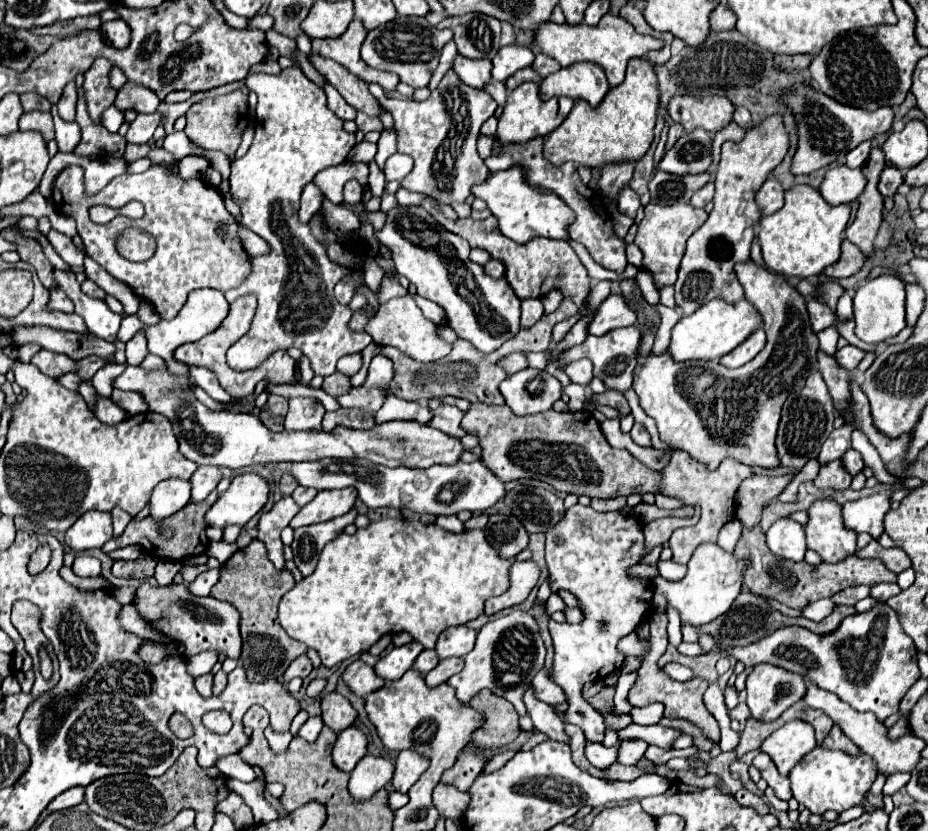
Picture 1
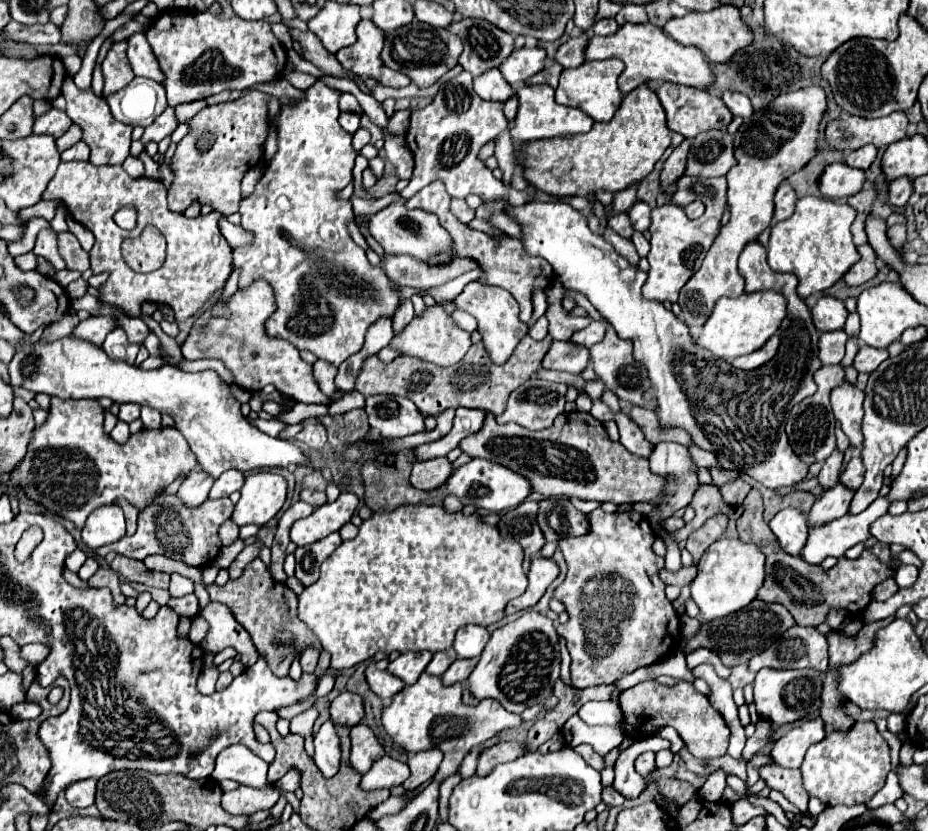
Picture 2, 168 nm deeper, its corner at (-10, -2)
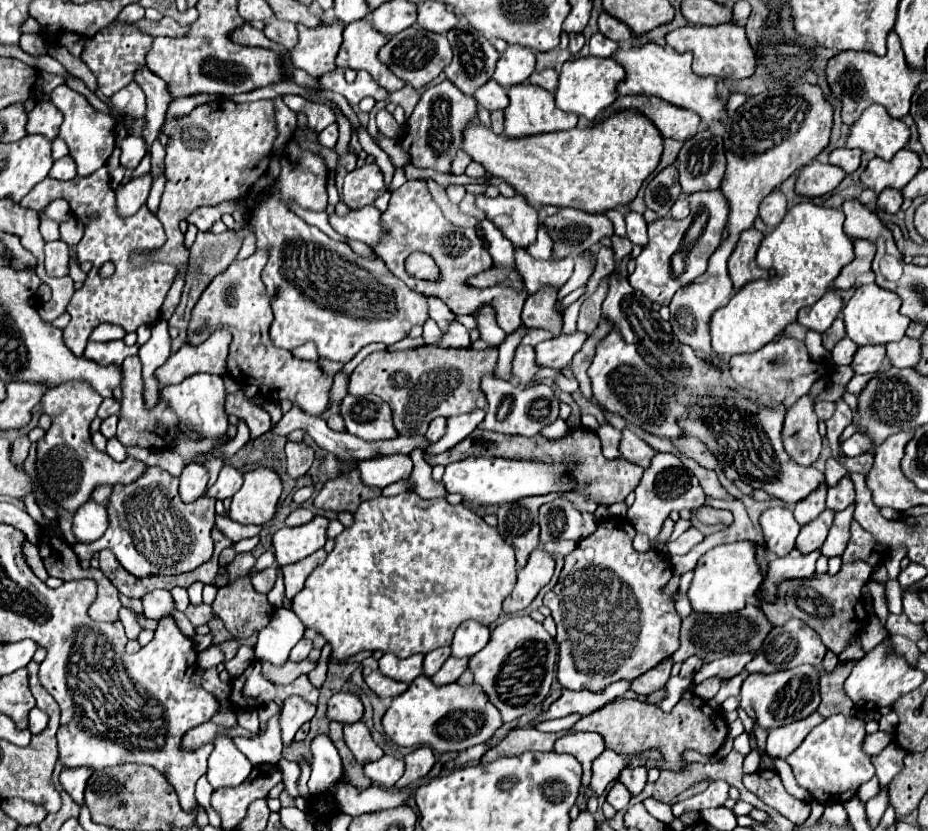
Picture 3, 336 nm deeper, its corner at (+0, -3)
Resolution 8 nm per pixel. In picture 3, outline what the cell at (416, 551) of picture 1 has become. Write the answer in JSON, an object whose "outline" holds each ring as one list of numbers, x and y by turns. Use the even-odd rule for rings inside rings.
{"outline":[[405,491,397,497,377,497,377,499,369,499,365,503,361,503,361,507,355,513,355,523,345,529,341,535,335,537,335,549,327,555,325,563,319,565,305,581,303,591,293,599,293,611,299,615,299,619,303,621,305,627,313,627,317,629,327,643,333,647,331,655,335,659,347,659,359,651,383,651,383,653,395,653,397,657,405,659,411,657,415,653,429,653,437,647,443,645,451,645,455,629,467,621,467,619,475,619,483,625,491,625,493,621,497,621,497,617,501,615,501,603,503,599,513,591,515,587,515,575,517,575,517,567,515,567,515,553,513,547,509,547,509,543,499,535,499,531,491,525,487,525,477,513,473,513,471,509,467,509,463,503,459,505,449,505,443,497,437,499,421,499,419,495]]}

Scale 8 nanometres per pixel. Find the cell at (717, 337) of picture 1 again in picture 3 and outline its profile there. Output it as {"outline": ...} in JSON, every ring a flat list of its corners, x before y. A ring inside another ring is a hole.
{"outline":[[799,203,791,207,785,215,785,219,775,227,773,233,769,233,757,251,757,265,763,269,775,269,775,275,767,280,755,280,749,282,731,297,729,305,719,309,711,319,711,339,713,339,713,351,719,355,739,355,739,353,753,353,761,349,763,345,771,343,783,329,797,321,797,311,801,307,813,305,819,301,831,281,837,277,837,273,855,259,853,253,853,241,843,231,845,213,839,209,819,207,813,203]]}

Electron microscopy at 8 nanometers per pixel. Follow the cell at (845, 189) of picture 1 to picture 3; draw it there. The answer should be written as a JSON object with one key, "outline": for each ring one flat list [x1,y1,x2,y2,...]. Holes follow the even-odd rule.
{"outline":[[811,161,811,165,805,165,797,177,795,193,803,197,821,197,831,193,845,177,845,171,841,171,835,165]]}

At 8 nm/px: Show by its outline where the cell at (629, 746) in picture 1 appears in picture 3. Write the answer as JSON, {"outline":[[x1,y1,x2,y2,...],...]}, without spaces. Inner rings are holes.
{"outline":[[635,767,635,769,623,769,619,775,619,783,623,783,631,795,639,795,647,783,647,769]]}

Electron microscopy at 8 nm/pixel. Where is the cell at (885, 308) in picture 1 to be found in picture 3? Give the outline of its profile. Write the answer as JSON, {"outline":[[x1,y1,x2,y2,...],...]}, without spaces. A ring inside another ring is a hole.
{"outline":[[875,283,873,285,861,285,843,309,843,321,845,321,847,337,853,343,857,343,859,347,863,347,863,345,887,345,891,341,899,341,911,323,909,317,903,317,899,313,899,307,901,307,901,299,893,291,881,289]]}

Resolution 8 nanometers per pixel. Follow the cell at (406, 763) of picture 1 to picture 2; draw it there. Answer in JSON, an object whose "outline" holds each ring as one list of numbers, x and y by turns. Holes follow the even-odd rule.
{"outline":[[431,748,427,752,411,754,409,762,407,762,411,768,411,776,403,782,405,790,415,790,417,786,427,784,435,776,441,760,443,760,443,754,439,748]]}

